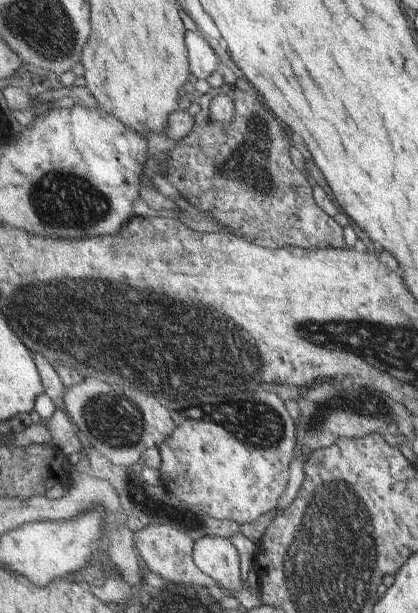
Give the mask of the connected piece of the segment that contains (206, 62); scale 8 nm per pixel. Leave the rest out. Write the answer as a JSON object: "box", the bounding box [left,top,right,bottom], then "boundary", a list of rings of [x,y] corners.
{"box":[185,31,222,78],"boundary":[[[187,31],[185,35],[185,46],[190,62],[190,74],[195,78],[207,78],[211,72],[220,72],[222,63],[207,44],[203,34]]]}

